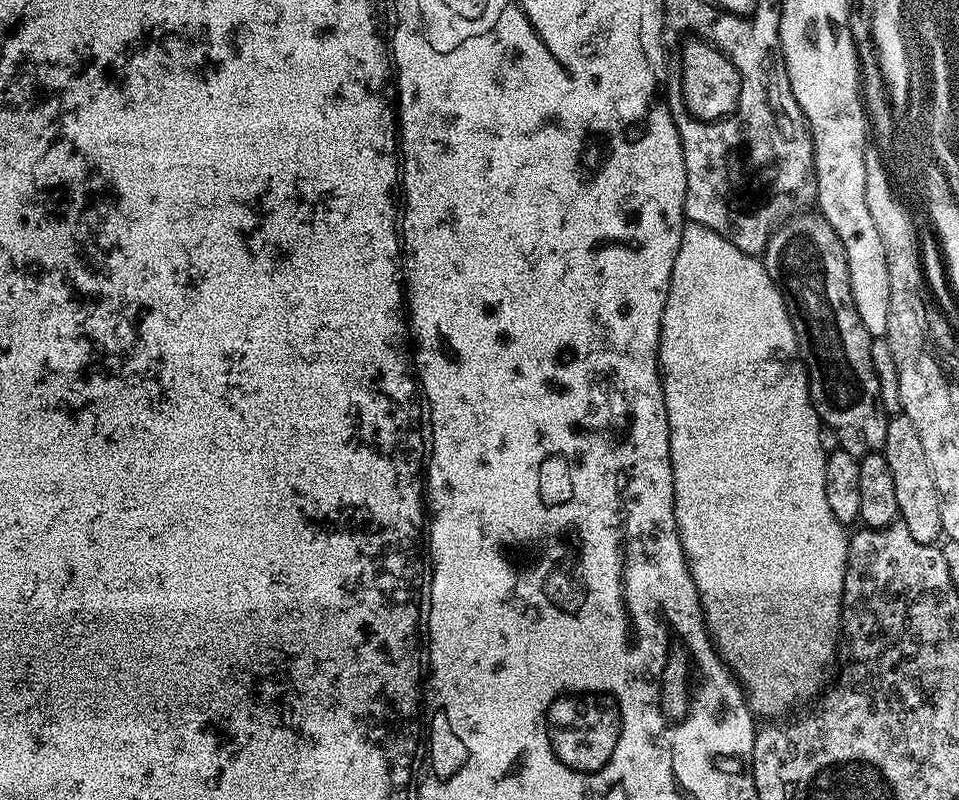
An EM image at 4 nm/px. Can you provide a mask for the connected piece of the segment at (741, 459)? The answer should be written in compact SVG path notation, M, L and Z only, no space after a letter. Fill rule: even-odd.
M685 223L682 230L682 246L678 250L678 258L674 258L670 290L664 303L660 327L660 371L665 393L671 396L666 406L666 418L670 426L670 458L674 474L674 518L680 531L684 556L688 560L688 569L694 578L694 586L700 592L708 635L711 636L720 659L732 669L736 679L740 681L748 697L748 707L753 713L776 712L779 708L794 703L796 695L807 684L812 684L819 678L820 671L827 666L831 656L833 659L837 651L840 599L846 578L850 536L845 525L840 524L838 518L834 518L830 502L826 502L828 452L826 447L824 448L823 438L820 437L820 432L822 433L820 416L812 408L808 371L804 369L804 359L800 356L794 326L788 317L782 294L764 269L763 259L738 250L738 246L731 244L725 236L701 224ZM684 368L696 368L697 386L708 388L712 396L727 394L728 388L724 385L723 376L727 374L728 368L732 368L732 400L680 400L684 392L676 388L676 384L683 382Z

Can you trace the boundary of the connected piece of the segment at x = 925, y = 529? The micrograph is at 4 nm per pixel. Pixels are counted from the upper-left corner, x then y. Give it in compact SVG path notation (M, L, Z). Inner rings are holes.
M896 414L889 419L882 453L888 463L890 476L894 478L895 497L898 498L900 512L899 523L910 530L914 542L936 544L942 536L940 495L934 486L934 474L930 474L930 466L926 466L926 450L922 450L918 430L914 430L914 422L910 422L910 418Z

